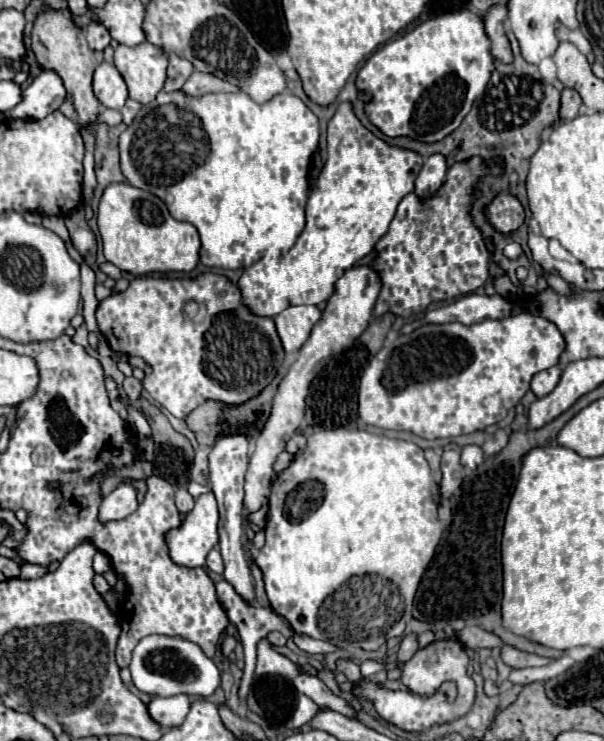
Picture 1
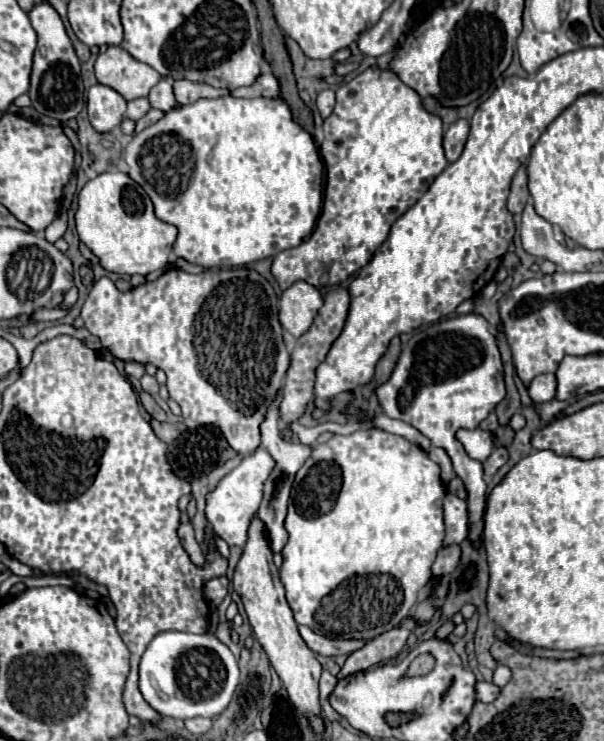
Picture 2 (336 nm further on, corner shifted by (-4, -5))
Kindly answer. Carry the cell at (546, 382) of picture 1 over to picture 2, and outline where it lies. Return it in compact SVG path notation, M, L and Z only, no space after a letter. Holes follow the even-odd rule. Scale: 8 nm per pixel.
M541 374L541 376L535 376L533 382L529 384L529 396L535 404L543 404L543 402L549 402L555 398L555 392L557 392L557 380L555 380L555 374Z

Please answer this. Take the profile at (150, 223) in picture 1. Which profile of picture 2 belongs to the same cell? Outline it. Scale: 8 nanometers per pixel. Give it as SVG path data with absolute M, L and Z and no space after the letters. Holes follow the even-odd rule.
M117 170L99 174L83 186L75 226L79 240L99 258L101 268L119 276L147 276L161 270L169 262L177 238L177 228L155 216L147 192L129 174Z

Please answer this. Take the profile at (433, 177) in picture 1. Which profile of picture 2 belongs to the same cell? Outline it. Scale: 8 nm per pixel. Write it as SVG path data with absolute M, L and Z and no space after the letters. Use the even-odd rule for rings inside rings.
M457 120L447 128L447 132L443 136L443 148L445 148L445 156L449 162L455 162L461 156L467 136L469 136L469 122L467 120Z

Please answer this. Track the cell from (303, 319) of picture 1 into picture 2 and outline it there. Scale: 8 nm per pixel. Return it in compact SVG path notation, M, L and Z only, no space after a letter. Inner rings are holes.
M295 282L283 292L279 300L279 320L289 334L299 338L303 332L309 330L321 306L323 296L315 286L307 282Z

